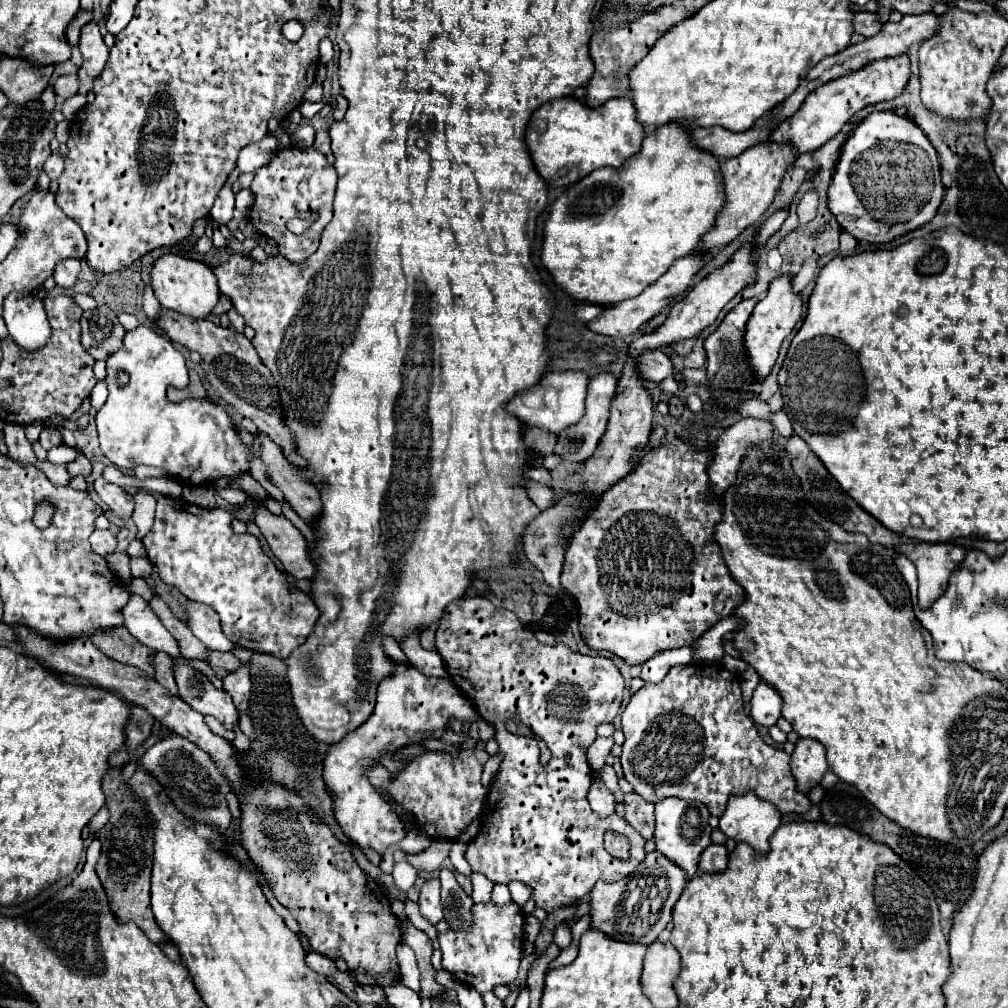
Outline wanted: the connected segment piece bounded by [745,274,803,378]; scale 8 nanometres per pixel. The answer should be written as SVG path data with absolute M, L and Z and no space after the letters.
M783 274L779 278L775 278L769 284L767 296L755 306L749 322L747 322L747 354L751 354L751 366L755 366L755 374L759 374L759 378L765 378L779 354L779 346L785 340L785 336L789 336L789 332L793 330L793 326L799 322L803 312L803 300L801 294L795 294L791 290L791 276Z

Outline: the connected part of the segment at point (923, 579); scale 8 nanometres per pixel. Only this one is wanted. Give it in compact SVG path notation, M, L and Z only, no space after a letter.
M903 540L897 552L915 564L919 574L919 606L927 610L939 596L945 594L949 578L965 560L969 550L957 544L913 544Z

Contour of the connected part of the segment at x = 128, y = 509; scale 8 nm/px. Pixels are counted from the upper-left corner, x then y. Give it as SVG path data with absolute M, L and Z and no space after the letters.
M97 478L93 482L93 488L97 496L107 504L107 508L117 516L117 518L131 518L133 516L133 496L129 496L123 488L109 484L105 478Z

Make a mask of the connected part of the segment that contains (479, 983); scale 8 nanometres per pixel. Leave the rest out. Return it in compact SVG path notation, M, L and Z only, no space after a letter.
M491 902L475 904L473 922L475 926L471 928L471 934L463 934L461 930L447 930L445 934L439 934L443 968L449 974L455 974L455 978L465 986L473 986L479 992L489 992L499 984L515 982L523 956L525 918L521 908L515 902L507 906L495 906Z

